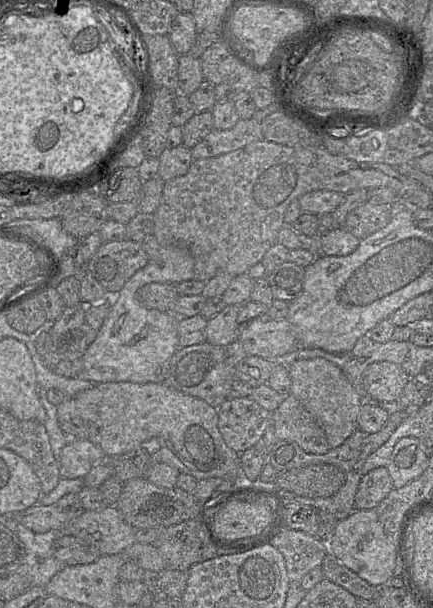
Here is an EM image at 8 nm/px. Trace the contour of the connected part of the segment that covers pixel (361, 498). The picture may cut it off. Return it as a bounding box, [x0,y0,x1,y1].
[355,467,393,509]

